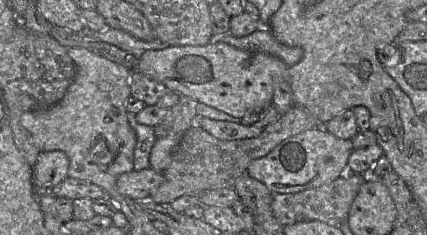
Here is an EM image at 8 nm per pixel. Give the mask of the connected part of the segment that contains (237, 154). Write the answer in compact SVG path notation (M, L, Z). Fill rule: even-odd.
M296 106L280 115L258 137L250 139L219 140L204 129L193 126L183 133L171 164L162 173L162 184L150 195L149 200L170 204L187 194L233 188L236 180L246 173L252 161L266 156L285 139L315 128L323 128L323 124L307 109Z

